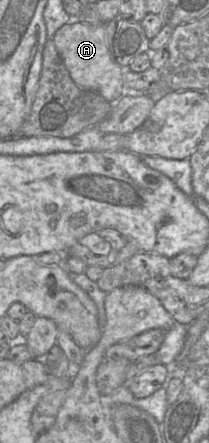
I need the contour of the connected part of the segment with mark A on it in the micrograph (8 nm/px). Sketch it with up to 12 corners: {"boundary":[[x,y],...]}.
{"boundary":[[71,20],[53,42],[77,86],[115,103],[125,69],[105,25]]}

